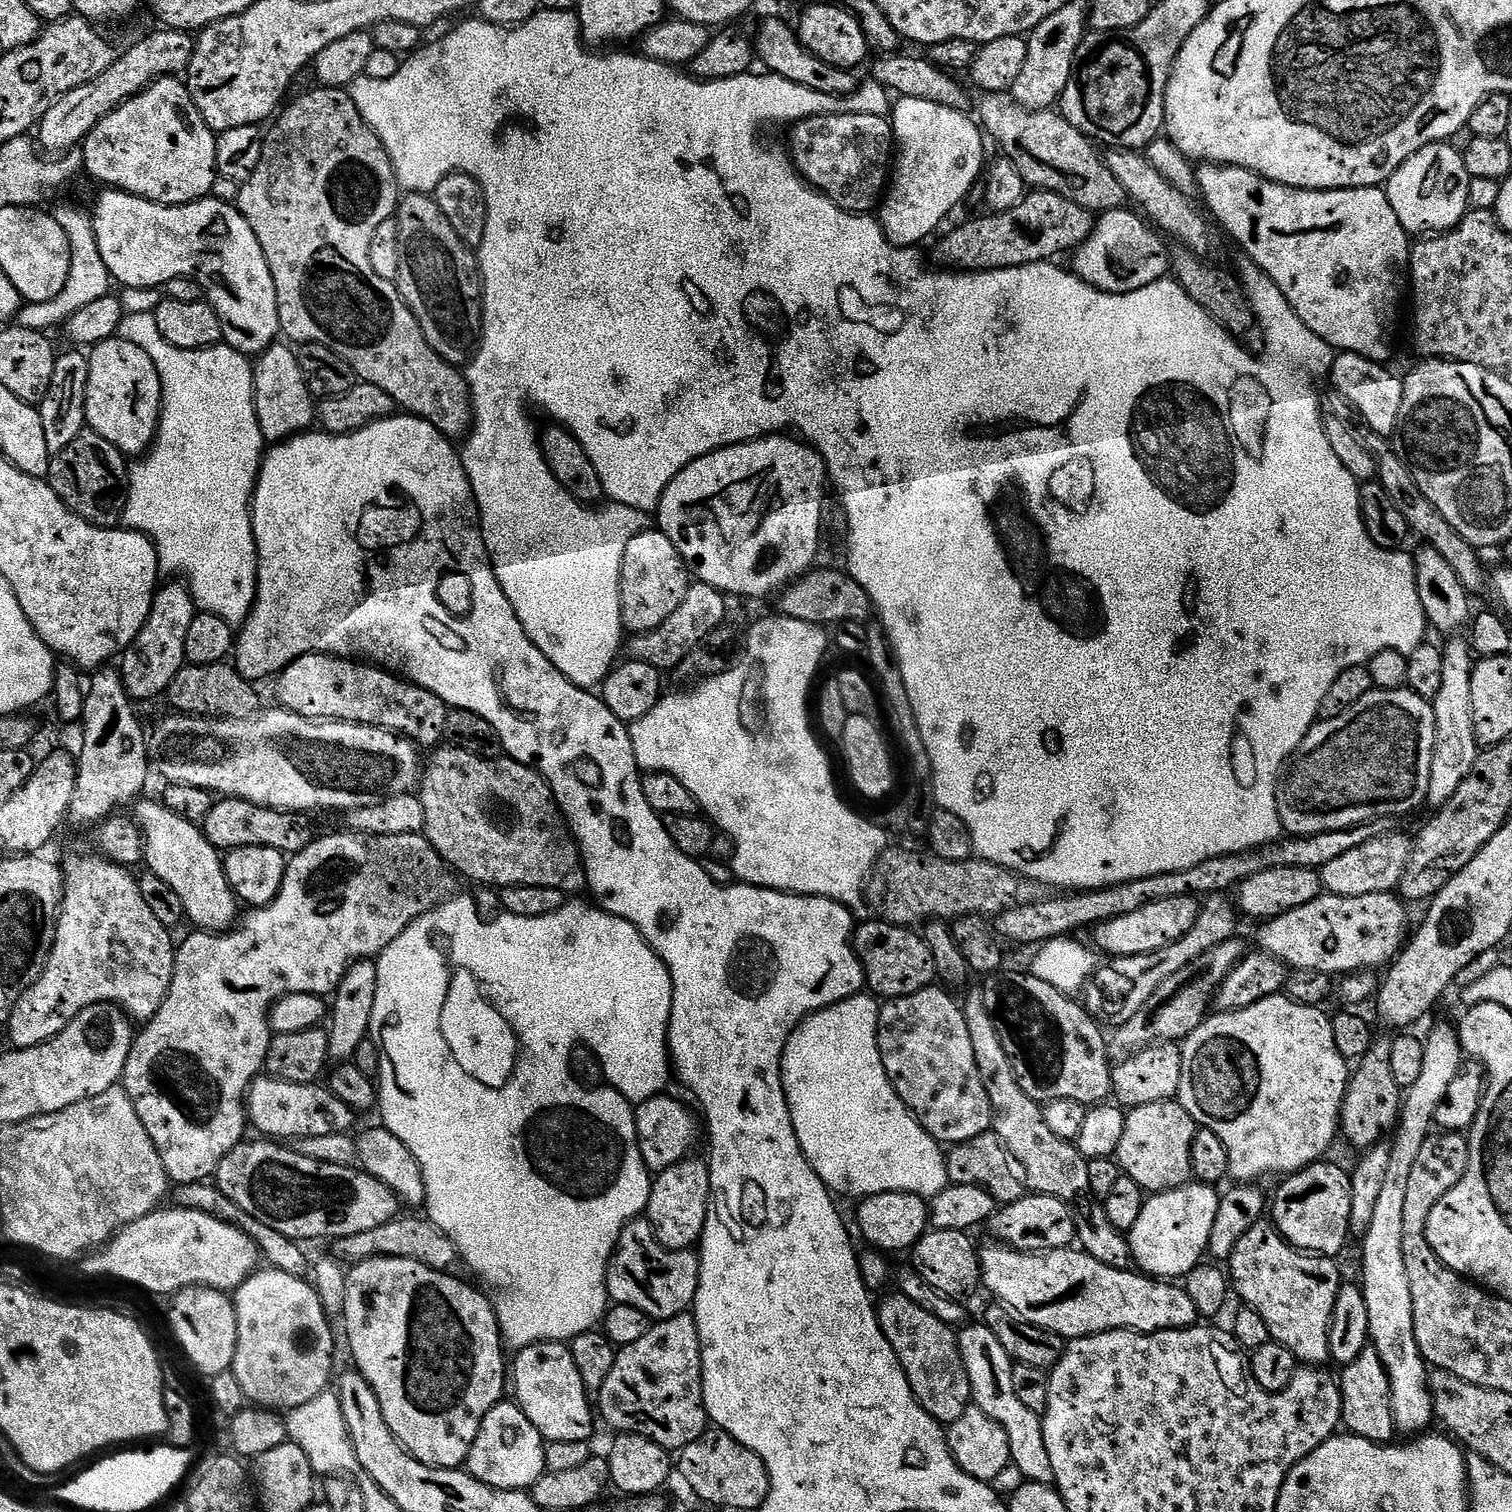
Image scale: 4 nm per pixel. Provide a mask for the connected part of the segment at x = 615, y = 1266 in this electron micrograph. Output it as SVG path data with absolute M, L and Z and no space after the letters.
M637 1218L622 1230L616 1251L608 1263L609 1301L612 1304L634 1306L652 1322L685 1315L695 1305L700 1277L700 1258L692 1250L672 1252L666 1260L663 1248L662 1262L658 1266L659 1244L651 1222L646 1218Z

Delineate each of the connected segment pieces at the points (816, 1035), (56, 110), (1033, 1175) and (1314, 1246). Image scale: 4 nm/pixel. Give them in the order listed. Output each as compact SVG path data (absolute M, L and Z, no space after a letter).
M857 994L846 998L842 1002L832 1004L829 1008L824 1008L820 1012L814 1012L812 1015L804 1017L804 1021L792 1031L792 1037L788 1039L788 1045L784 1048L784 1057L780 1063L780 1073L784 1083L786 1102L790 1110L790 1118L794 1122L794 1134L798 1134L798 1142L800 1143L802 1154L808 1159L814 1171L822 1178L824 1185L833 1193L845 1192L848 1196L863 1198L866 1196L877 1196L883 1192L912 1192L916 1196L931 1198L938 1195L943 1188L949 1185L947 1166L945 1164L946 1156L942 1151L941 1145L937 1144L935 1138L916 1121L912 1111L902 1102L902 1098L894 1090L894 1086L882 1066L882 1054L878 1050L878 1018L880 1017L880 1010L881 1005L878 1003L877 997L871 994Z
M160 30L152 32L145 40L140 40L125 56L117 55L112 65L98 78L70 90L53 104L51 110L45 113L38 124L41 149L49 148L52 152L64 152L67 148L83 145L93 128L100 125L100 120L106 118L112 111L119 108L131 96L137 96L149 84L161 79L172 78L188 71L192 56L196 53L197 41L192 40L184 30Z
M976 999L966 1004L964 1017L966 1026L970 1026L974 1062L978 1062L978 1070L982 1074L982 1082L990 1098L991 1131L1004 1144L1009 1156L1018 1165L1027 1191L1038 1196L1058 1198L1069 1206L1082 1203L1092 1188L1092 1172L1088 1169L1091 1168L1090 1161L1077 1150L1073 1141L1058 1138L1058 1134L1053 1134L1050 1126L1046 1126L1043 1107L1022 1090L1010 1066L1010 1058L1006 1058L1006 1050L1002 1050L998 1030L994 1030L994 1022L983 1002Z
M1317 1162L1293 1172L1288 1180L1276 1192L1276 1201L1271 1201L1271 1223L1277 1232L1292 1245L1293 1248L1305 1253L1317 1256L1335 1258L1345 1251L1344 1243L1350 1240L1348 1227L1350 1226L1350 1206L1352 1205L1352 1177L1347 1171L1343 1172L1336 1164L1324 1164Z

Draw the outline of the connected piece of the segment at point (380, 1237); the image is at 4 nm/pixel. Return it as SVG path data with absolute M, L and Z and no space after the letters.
M420 1215L421 1217L403 1216L386 1222L382 1226L374 1226L374 1230L362 1230L362 1234L350 1234L335 1241L335 1259L351 1266L379 1256L389 1256L390 1258L422 1262L439 1272L449 1271L453 1267L451 1264L457 1263L458 1260L454 1242L450 1242L448 1235L433 1220L427 1219L423 1215Z

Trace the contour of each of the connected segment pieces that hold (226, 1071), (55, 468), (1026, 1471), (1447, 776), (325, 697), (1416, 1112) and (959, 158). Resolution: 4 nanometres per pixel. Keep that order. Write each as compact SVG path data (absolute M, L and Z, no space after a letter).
M344 830L344 833L336 832L333 836L322 837L321 840L320 837L313 839L312 843L306 845L301 852L295 853L288 860L288 870L284 875L284 885L280 888L279 896L264 907L249 911L244 926L238 932L232 930L227 934L217 934L196 930L193 931L193 936L179 941L170 990L162 1006L157 1010L155 1018L143 1025L144 1033L141 1036L139 1033L133 1039L122 1077L122 1087L134 1102L134 1110L138 1110L138 1118L142 1118L142 1126L146 1126L146 1134L150 1134L152 1145L158 1150L164 1168L168 1172L168 1179L173 1185L198 1184L215 1177L222 1158L226 1158L226 1154L230 1154L230 1150L237 1148L245 1139L246 1097L252 1081L265 1071L266 1054L274 1035L270 1013L276 1001L291 992L309 992L322 997L335 993L344 971L348 969L353 958L372 958L383 952L384 948L390 946L390 942L394 942L394 938L398 938L398 934L406 931L419 916L434 910L457 891L455 879L457 880L457 877L448 863L436 853L432 843L419 832L402 833L397 836L375 836L373 833Z
M85 430L66 450L51 457L46 480L70 511L100 528L114 528L121 523L128 501L130 464L124 460L125 453L106 442L106 438Z
M976 1322L961 1329L958 1339L972 1387L972 1404L980 1407L1006 1430L1012 1463L1018 1466L1018 1470L1022 1470L1025 1481L1055 1485L1054 1466L1050 1466L1050 1454L1046 1454L1046 1438L1041 1417L1027 1409L1025 1403L1014 1392L1011 1374L1014 1361L1008 1356L1002 1342L994 1338L988 1325L983 1322Z
M1453 635L1442 651L1442 687L1438 689L1436 699L1431 701L1436 715L1436 741L1434 742L1434 758L1430 762L1430 790L1427 803L1433 804L1433 809L1443 808L1444 803L1462 786L1464 779L1470 774L1478 755L1478 745L1474 734L1474 714L1470 702L1470 682L1474 667L1474 653L1471 643Z
M311 652L308 656L300 656L279 673L276 682L279 707L299 716L384 728L388 732L403 734L420 746L436 746L445 739L446 718L450 709L444 699L383 667L343 656Z
M1440 1024L1424 1040L1426 1059L1422 1074L1414 1086L1406 1089L1402 1096L1400 1119L1391 1137L1388 1148L1390 1162L1386 1162L1386 1182L1382 1182L1382 1191L1378 1206L1374 1208L1374 1219L1370 1230L1362 1237L1364 1301L1370 1314L1371 1347L1376 1349L1384 1369L1388 1372L1388 1381L1392 1391L1392 1417L1397 1433L1423 1433L1428 1423L1433 1423L1432 1389L1428 1386L1429 1369L1414 1334L1414 1310L1412 1309L1412 1291L1408 1267L1402 1258L1402 1209L1406 1206L1406 1185L1414 1171L1414 1162L1428 1137L1433 1135L1436 1111L1450 1090L1450 1082L1460 1073L1462 1067L1462 1049L1460 1034L1455 1027Z
M901 96L895 102L890 123L898 151L878 219L893 248L905 250L911 244L922 243L967 198L976 179L981 179L985 137L977 121L963 112L922 102L922 98Z

